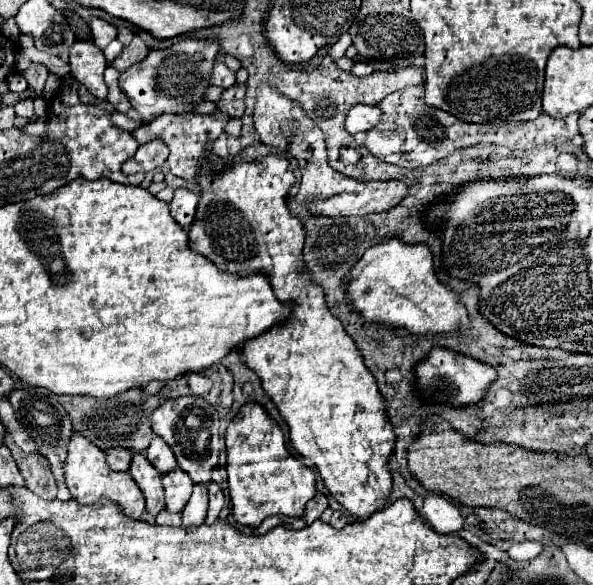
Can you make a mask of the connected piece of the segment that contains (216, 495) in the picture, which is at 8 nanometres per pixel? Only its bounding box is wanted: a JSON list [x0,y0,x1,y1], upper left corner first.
[207,482,225,524]

